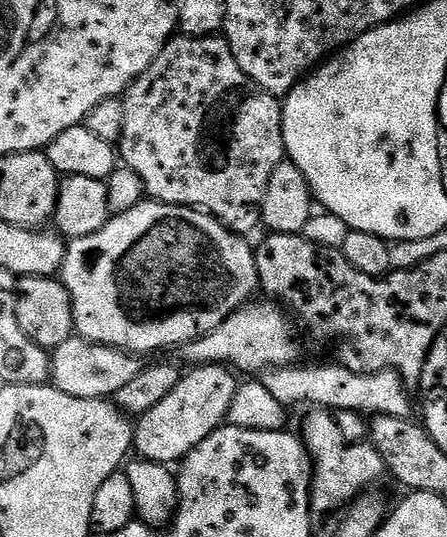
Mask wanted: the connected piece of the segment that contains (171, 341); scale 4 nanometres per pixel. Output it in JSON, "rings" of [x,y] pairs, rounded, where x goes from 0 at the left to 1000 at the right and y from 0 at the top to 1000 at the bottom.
{"rings":[[[322,371],[284,397],[248,402],[219,430],[183,443],[161,445],[150,454],[148,479],[139,484],[134,521],[148,533],[157,551],[172,626],[217,642],[248,642],[253,650],[273,650],[282,657],[302,661],[345,657],[351,650],[389,650],[396,642],[414,646],[432,639],[441,628],[452,628],[459,620],[470,620],[483,609],[492,609],[492,601],[508,598],[526,579],[539,575],[570,551],[579,536],[577,499],[568,488],[573,464],[566,454],[559,458],[550,449],[557,447],[544,436],[519,432],[508,419],[483,410],[472,397],[432,389],[427,382],[378,382],[365,374]]]}

